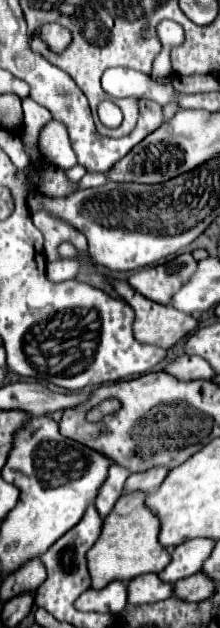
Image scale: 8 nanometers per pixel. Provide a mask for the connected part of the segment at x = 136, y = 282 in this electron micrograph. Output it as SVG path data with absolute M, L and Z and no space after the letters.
M184 252L178 256L178 268L170 268L170 264L144 268L134 272L128 282L146 298L158 304L170 304L172 296L182 288L184 282L196 272L196 260L192 252Z

